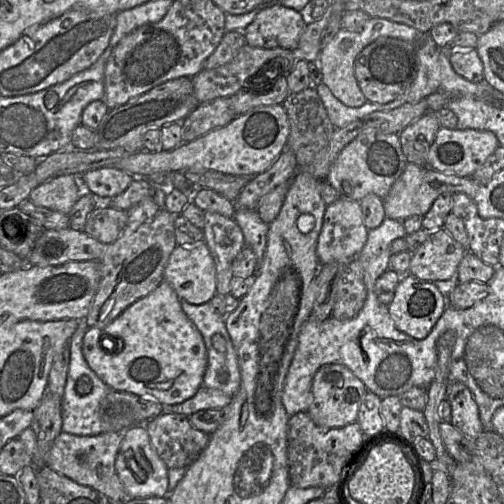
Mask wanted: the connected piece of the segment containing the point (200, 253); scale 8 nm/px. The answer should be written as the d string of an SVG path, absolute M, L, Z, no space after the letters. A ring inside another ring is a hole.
M205 241L193 245L177 244L166 265L164 280L173 287L180 299L196 305L209 302L216 294L216 266Z

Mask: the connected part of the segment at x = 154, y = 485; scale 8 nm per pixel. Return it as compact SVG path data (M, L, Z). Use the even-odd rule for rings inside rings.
M134 425L122 432L115 470L128 499L166 497L169 494L168 469L154 449L145 425Z

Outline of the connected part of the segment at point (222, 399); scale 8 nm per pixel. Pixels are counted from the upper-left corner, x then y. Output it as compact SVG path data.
M201 385L194 396L182 403L165 406L165 410L189 416L204 409L223 409L230 403L231 399L232 397L218 389Z

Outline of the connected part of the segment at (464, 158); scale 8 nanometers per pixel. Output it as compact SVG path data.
M441 126L430 147L428 165L442 173L472 176L499 146L497 136L489 130L449 129Z

